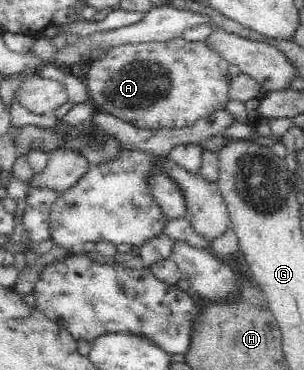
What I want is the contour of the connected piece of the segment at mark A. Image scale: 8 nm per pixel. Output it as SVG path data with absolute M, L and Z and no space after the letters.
M183 37L163 42L126 44L108 48L105 56L86 66L84 82L89 99L99 111L142 129L161 130L191 126L199 118L226 108L228 97L227 61L207 47L205 41L185 41Z

